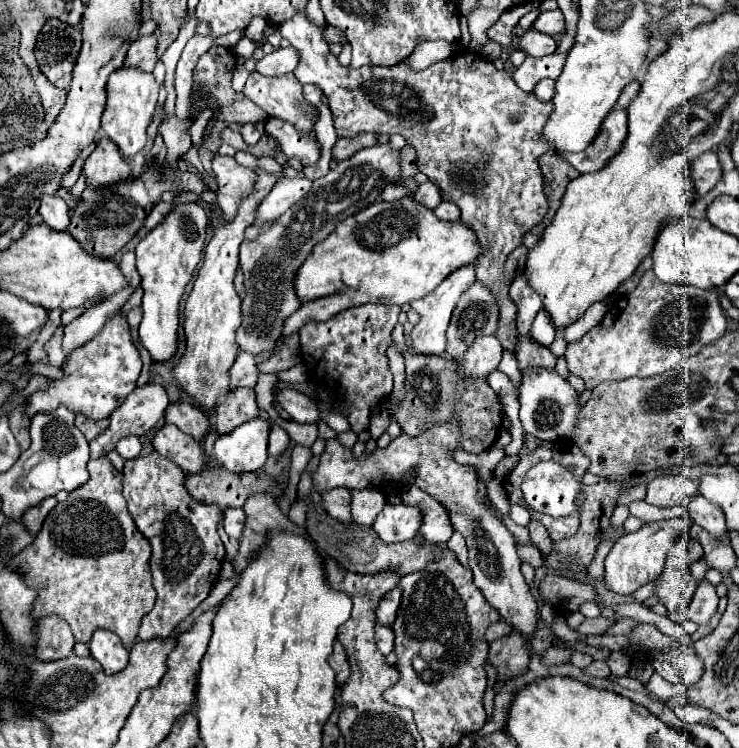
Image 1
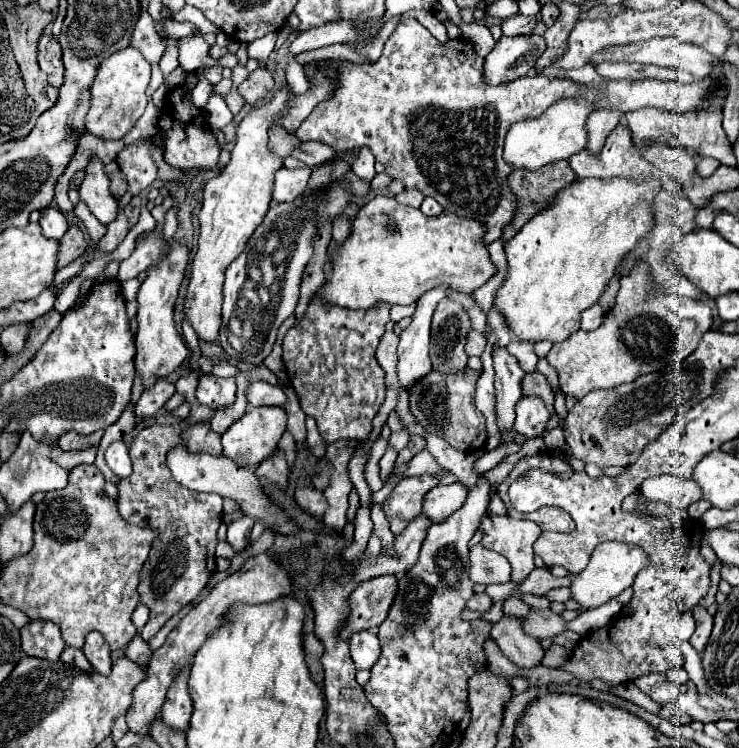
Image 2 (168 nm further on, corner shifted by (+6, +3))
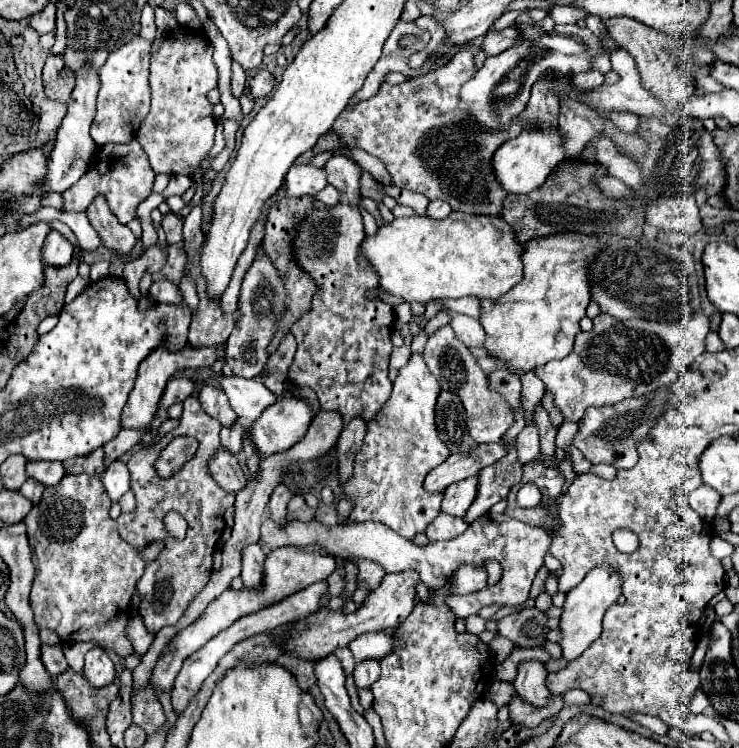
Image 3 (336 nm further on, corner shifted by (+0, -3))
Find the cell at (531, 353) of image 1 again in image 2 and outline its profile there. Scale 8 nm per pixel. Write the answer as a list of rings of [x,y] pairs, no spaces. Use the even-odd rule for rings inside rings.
[[[539,372],[527,374],[527,376],[523,378],[523,394],[525,394],[525,396],[539,396],[539,398],[543,398],[547,410],[551,410],[551,416],[555,414],[555,410],[553,410],[553,400],[555,400],[555,396],[553,396],[551,386],[547,384],[547,378],[545,378],[543,374],[539,374]]]

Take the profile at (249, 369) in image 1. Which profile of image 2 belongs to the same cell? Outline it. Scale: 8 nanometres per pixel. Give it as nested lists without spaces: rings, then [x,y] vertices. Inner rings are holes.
[[[201,376],[197,386],[197,400],[201,404],[207,404],[213,410],[227,408],[231,402],[235,402],[235,380],[233,378],[219,378],[219,376]]]

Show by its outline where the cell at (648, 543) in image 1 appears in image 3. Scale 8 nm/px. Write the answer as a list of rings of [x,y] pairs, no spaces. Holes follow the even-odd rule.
[[[599,564],[597,568],[593,568],[585,576],[585,580],[567,594],[563,614],[561,614],[561,626],[559,626],[561,628],[559,644],[563,648],[563,658],[567,660],[579,658],[591,646],[591,642],[599,638],[603,614],[611,604],[617,602],[619,596],[621,596],[621,574],[605,564]]]

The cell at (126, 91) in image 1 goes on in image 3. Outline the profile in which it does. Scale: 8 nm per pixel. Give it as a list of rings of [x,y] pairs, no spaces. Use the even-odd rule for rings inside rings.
[[[143,38],[131,40],[125,48],[111,52],[109,60],[99,70],[101,88],[97,94],[97,114],[93,118],[93,140],[99,146],[127,144],[135,138],[139,124],[149,114],[151,88],[149,88],[149,50],[151,44]]]

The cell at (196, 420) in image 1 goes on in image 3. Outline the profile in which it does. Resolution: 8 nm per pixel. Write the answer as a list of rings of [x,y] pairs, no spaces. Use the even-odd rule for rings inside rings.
[[[219,448],[215,452],[215,456],[207,462],[207,468],[209,468],[209,474],[215,478],[215,482],[231,494],[239,492],[247,484],[245,474],[239,466],[239,456],[225,448]]]

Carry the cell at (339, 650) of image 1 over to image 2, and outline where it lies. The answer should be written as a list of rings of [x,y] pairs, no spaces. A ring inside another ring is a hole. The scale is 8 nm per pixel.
[[[305,634],[303,638],[303,650],[305,650],[305,660],[307,668],[311,672],[313,682],[323,684],[323,668],[321,668],[321,654],[323,654],[323,644],[317,640],[315,634]]]

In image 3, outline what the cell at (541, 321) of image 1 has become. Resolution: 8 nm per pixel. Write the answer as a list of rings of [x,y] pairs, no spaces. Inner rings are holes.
[[[523,372],[521,374],[521,382],[523,382],[523,392],[521,396],[525,396],[525,406],[529,408],[529,422],[533,422],[533,404],[539,404],[543,394],[545,394],[545,384],[537,378],[537,374],[531,372]]]

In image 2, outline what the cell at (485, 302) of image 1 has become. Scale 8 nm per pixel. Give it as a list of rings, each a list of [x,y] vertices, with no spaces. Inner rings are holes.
[[[443,298],[431,322],[431,362],[435,370],[459,374],[467,368],[465,334],[469,328],[471,320],[463,306]]]

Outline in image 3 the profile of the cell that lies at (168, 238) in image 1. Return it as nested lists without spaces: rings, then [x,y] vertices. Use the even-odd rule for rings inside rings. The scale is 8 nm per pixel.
[[[165,346],[155,348],[141,364],[139,364],[139,374],[137,374],[137,382],[135,388],[129,396],[129,402],[123,408],[123,416],[121,416],[121,426],[123,428],[147,428],[149,422],[155,418],[157,414],[157,402],[165,390],[165,384],[169,382],[171,376],[175,376],[177,372],[185,370],[185,368],[203,368],[203,366],[211,366],[217,358],[221,356],[219,346],[211,346],[209,352],[197,352],[197,348],[181,348],[179,352],[171,352]]]

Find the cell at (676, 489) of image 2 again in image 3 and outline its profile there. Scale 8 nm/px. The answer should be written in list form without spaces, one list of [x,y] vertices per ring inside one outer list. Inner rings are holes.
[[[701,484],[695,492],[691,492],[689,494],[689,498],[687,498],[687,502],[689,502],[689,506],[703,518],[703,520],[713,520],[715,518],[715,510],[717,510],[717,506],[719,506],[719,500],[721,500],[721,496],[717,494],[717,492],[713,492],[713,488],[709,488],[709,486],[705,486],[705,484]]]

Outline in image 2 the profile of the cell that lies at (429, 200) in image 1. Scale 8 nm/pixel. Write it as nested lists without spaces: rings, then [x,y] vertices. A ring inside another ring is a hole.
[[[403,190],[401,194],[395,196],[395,200],[397,200],[399,204],[407,204],[407,206],[413,206],[413,208],[419,208],[421,202],[423,202],[423,198],[425,198],[425,196],[423,196],[419,190]]]

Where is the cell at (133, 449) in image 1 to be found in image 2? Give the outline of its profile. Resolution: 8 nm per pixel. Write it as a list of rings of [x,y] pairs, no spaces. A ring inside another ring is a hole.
[[[119,440],[119,442],[113,442],[107,452],[105,452],[105,462],[107,466],[111,468],[111,472],[117,476],[117,478],[127,478],[131,476],[131,458],[129,458],[129,450],[127,446]]]

